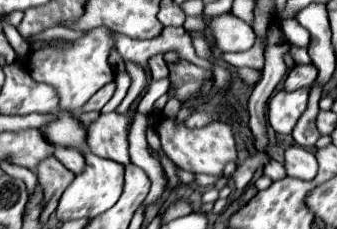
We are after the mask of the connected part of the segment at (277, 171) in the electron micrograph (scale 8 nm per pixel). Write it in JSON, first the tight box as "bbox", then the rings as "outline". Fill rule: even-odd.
{"bbox":[263,163,287,181],"outline":[[[269,163],[269,165],[265,165],[265,167],[263,167],[263,173],[265,173],[267,177],[271,177],[273,181],[277,181],[277,179],[283,179],[283,177],[287,175],[281,163]]]}

